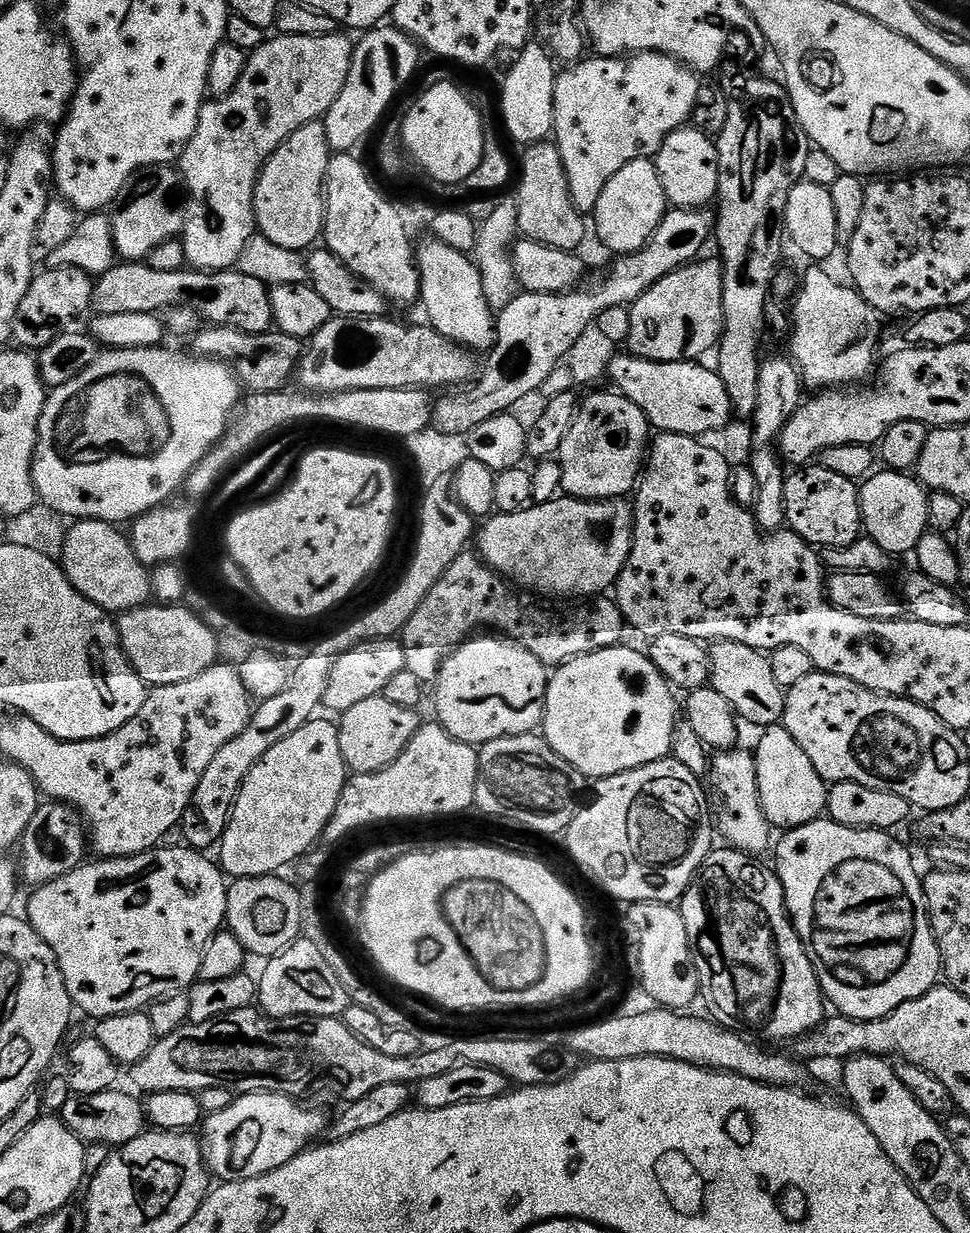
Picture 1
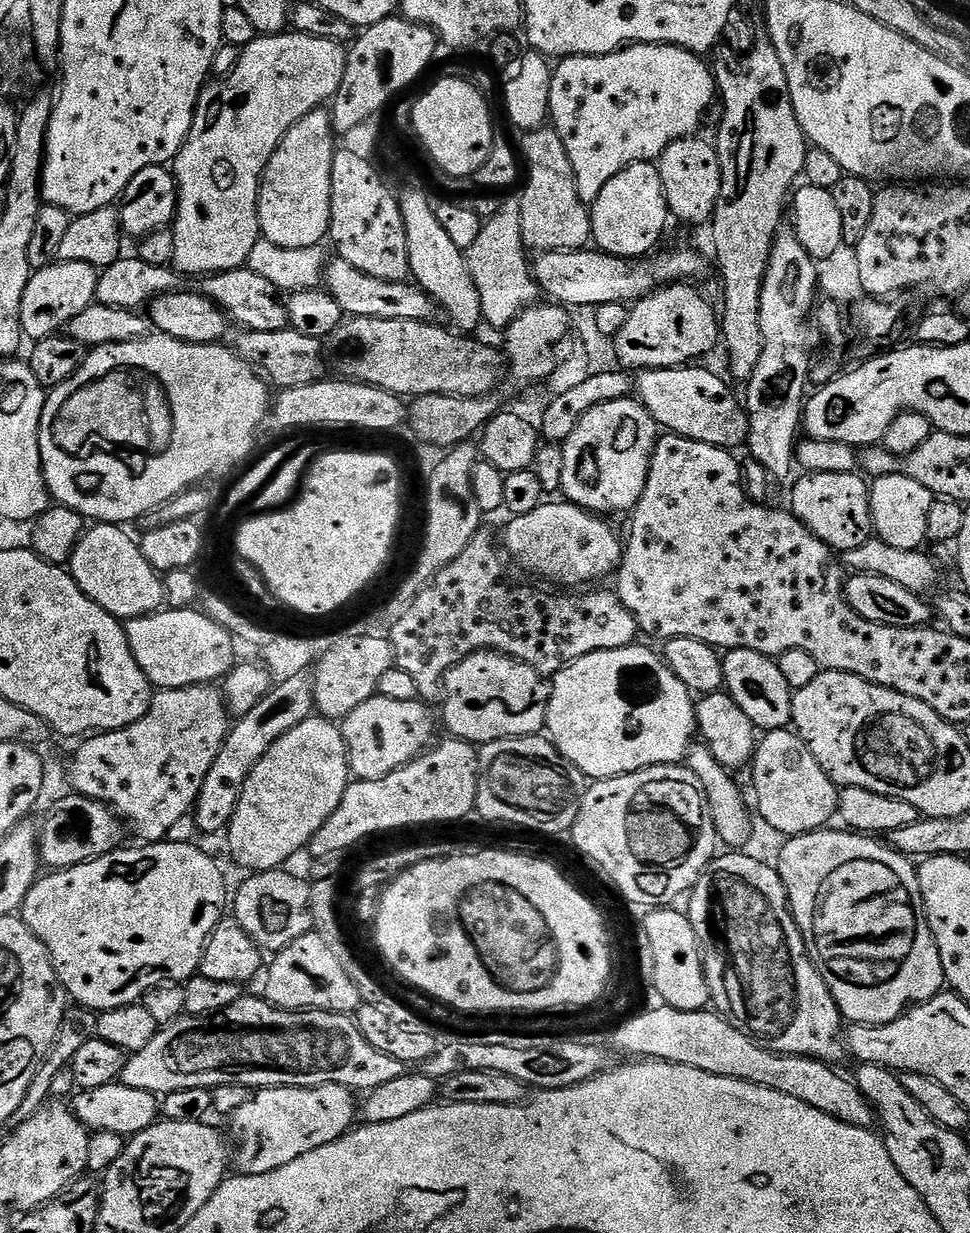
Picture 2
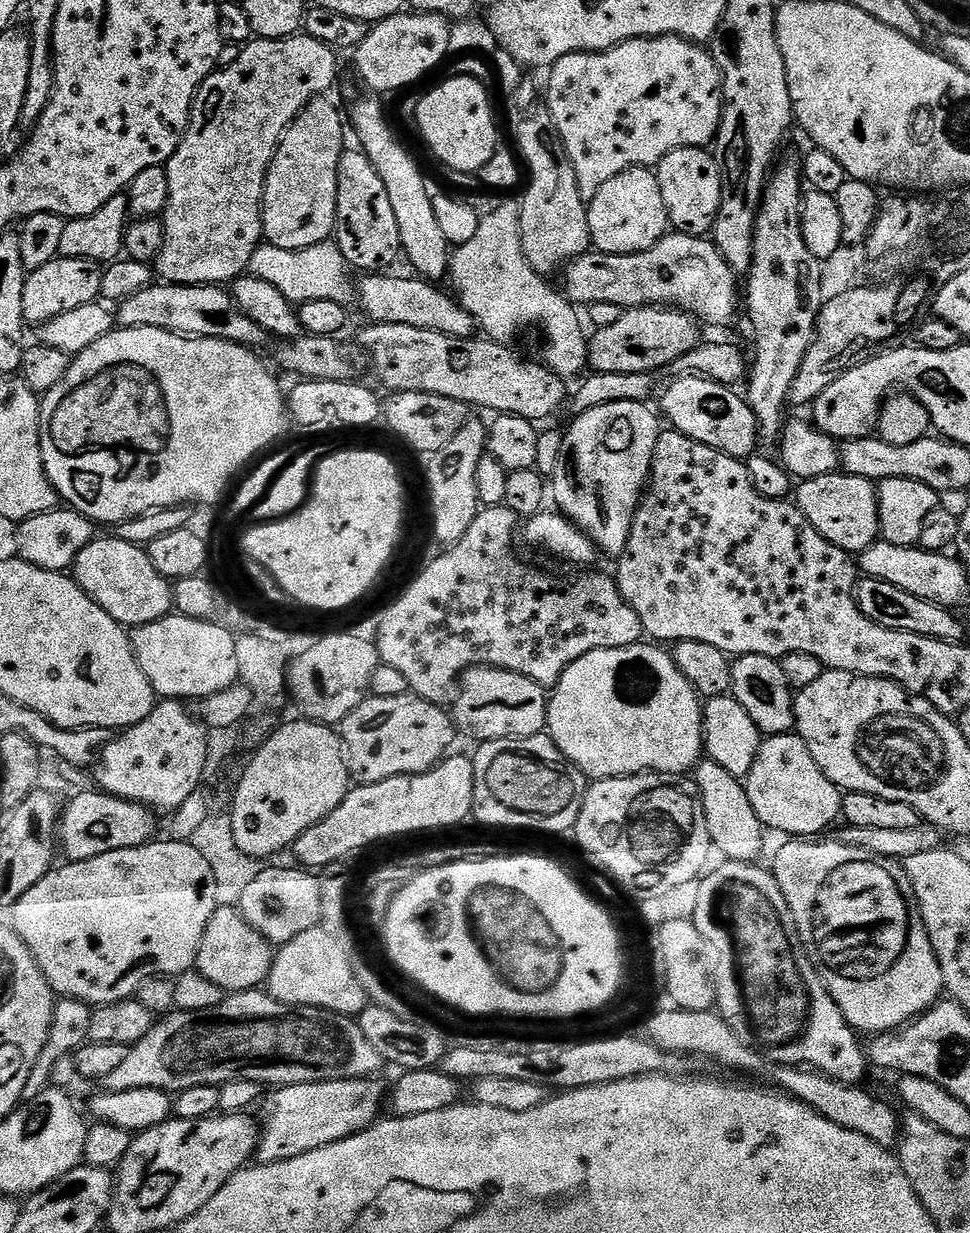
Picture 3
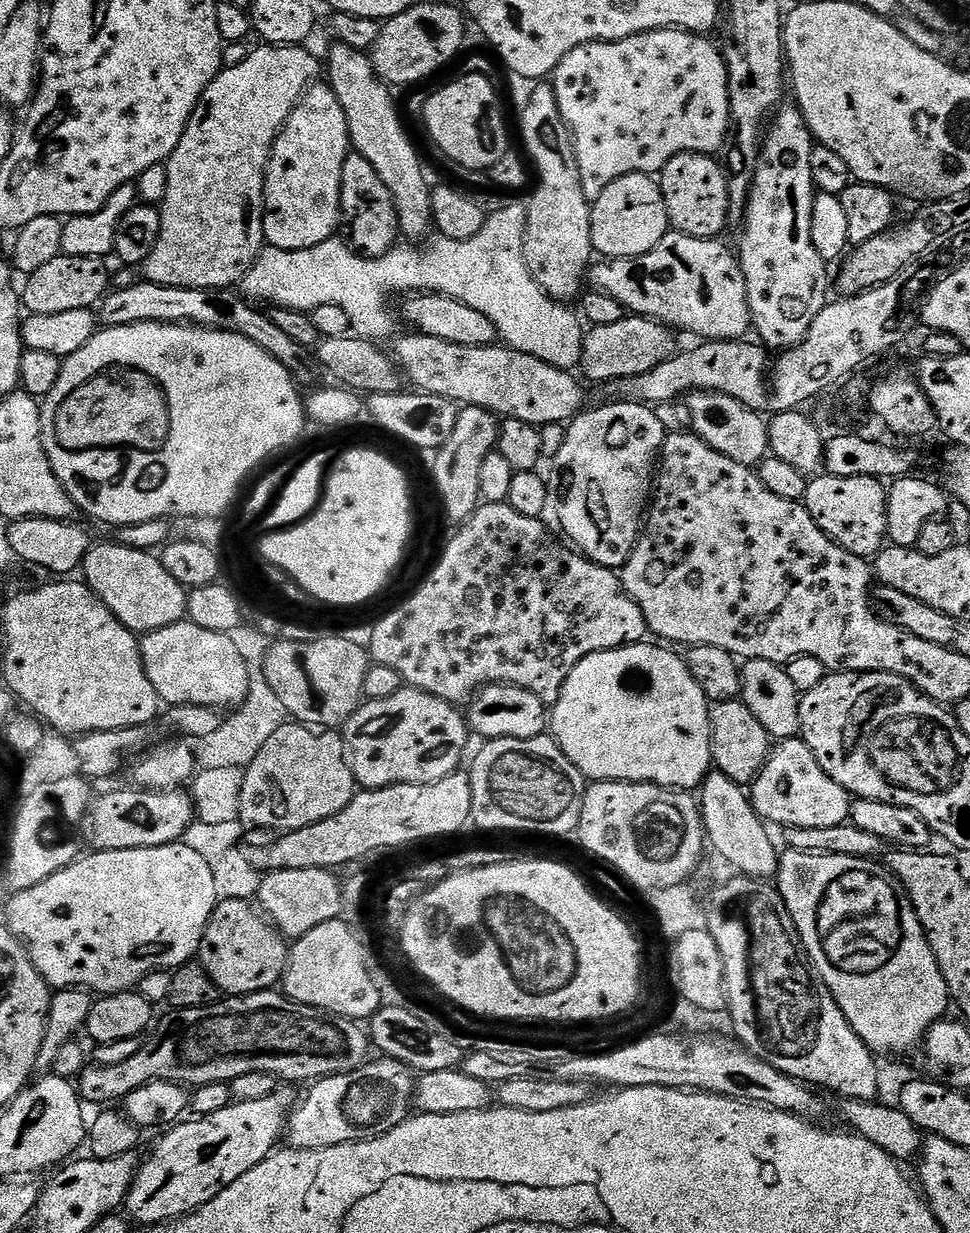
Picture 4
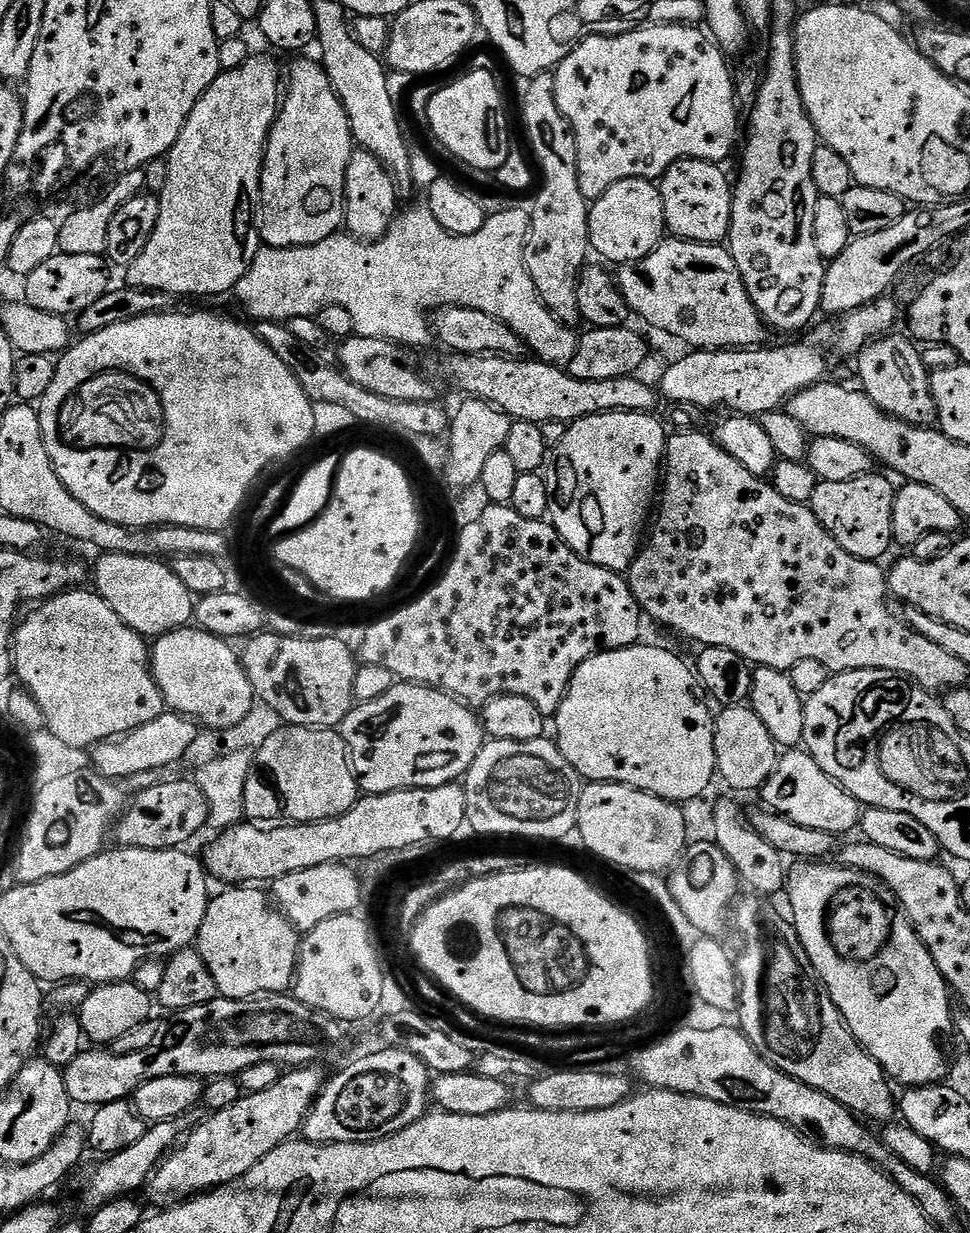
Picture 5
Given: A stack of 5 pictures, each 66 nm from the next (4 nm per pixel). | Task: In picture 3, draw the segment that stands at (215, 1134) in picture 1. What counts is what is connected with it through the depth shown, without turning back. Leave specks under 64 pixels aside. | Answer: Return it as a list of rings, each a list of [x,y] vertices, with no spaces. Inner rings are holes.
[[[363,1076],[362,1078],[354,1078],[353,1080],[327,1080],[326,1082],[310,1082],[309,1084],[286,1084],[275,1089],[276,1092],[265,1095],[262,1100],[262,1109],[264,1108],[264,1120],[260,1124],[260,1142],[256,1145],[255,1159],[261,1164],[273,1164],[279,1160],[289,1160],[290,1158],[298,1158],[298,1154],[306,1154],[310,1150],[318,1150],[322,1146],[330,1146],[334,1142],[339,1140],[345,1140],[350,1138],[354,1134],[359,1132],[365,1132],[368,1128],[372,1127],[373,1124],[377,1123],[381,1119],[382,1113],[386,1108],[386,1084],[380,1081],[380,1078],[369,1078]]]

